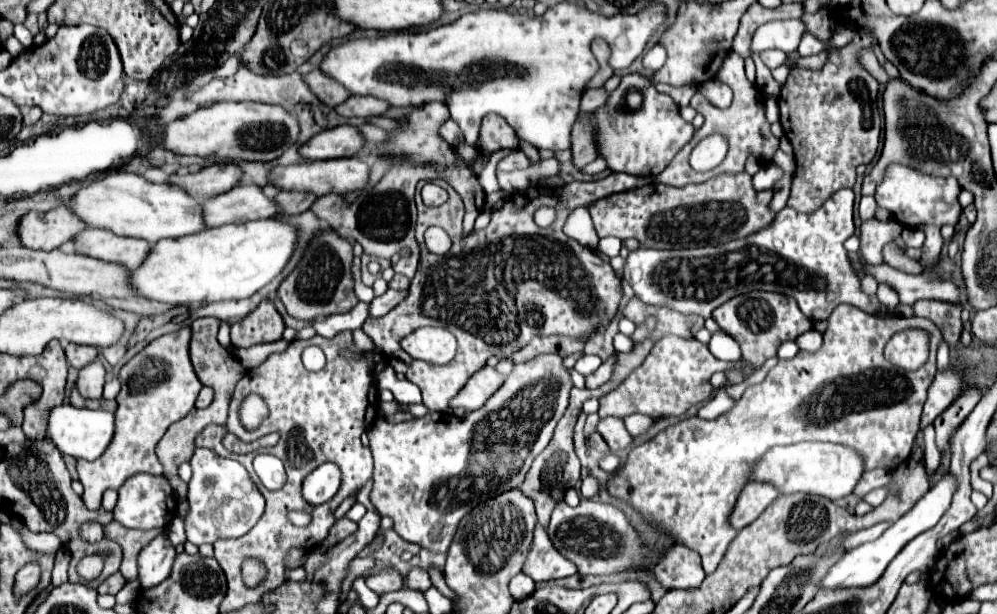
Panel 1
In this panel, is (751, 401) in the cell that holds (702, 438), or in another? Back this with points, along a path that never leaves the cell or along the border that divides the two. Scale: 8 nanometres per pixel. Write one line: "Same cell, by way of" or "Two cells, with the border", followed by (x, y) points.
Same cell, by way of (745, 425)

